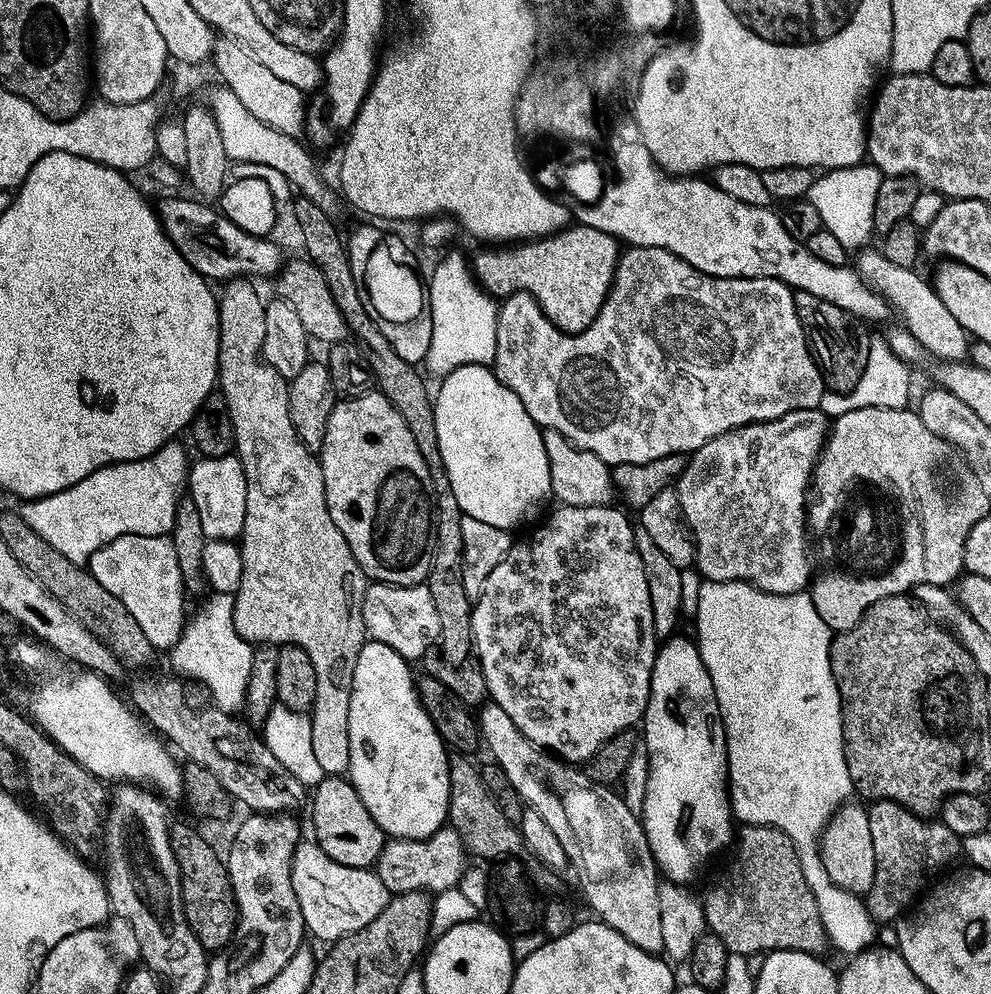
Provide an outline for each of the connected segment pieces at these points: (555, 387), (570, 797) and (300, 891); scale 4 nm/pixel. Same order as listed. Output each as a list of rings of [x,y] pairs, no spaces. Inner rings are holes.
[[[633,248],[621,251],[620,261],[616,263],[616,273],[612,279],[612,288],[608,291],[608,296],[604,300],[604,305],[599,314],[594,318],[594,322],[586,330],[575,334],[563,332],[560,328],[556,328],[544,317],[544,312],[536,305],[536,300],[529,292],[513,292],[511,296],[503,297],[502,303],[499,305],[496,314],[496,358],[494,361],[494,371],[505,386],[514,390],[519,396],[519,400],[526,406],[527,413],[534,418],[536,424],[543,429],[557,429],[564,437],[566,437],[573,445],[586,452],[592,452],[596,457],[602,458],[605,464],[615,466],[617,464],[645,464],[648,461],[656,461],[660,457],[691,454],[700,449],[707,440],[721,436],[724,433],[732,431],[738,427],[744,427],[747,424],[760,423],[766,420],[777,420],[779,416],[790,414],[794,410],[806,410],[807,408],[817,407],[819,400],[826,391],[826,381],[822,375],[822,369],[816,363],[815,355],[809,345],[807,336],[804,335],[804,327],[800,325],[800,319],[796,313],[796,298],[793,289],[783,284],[781,280],[774,278],[718,278],[717,276],[703,276],[698,270],[694,270],[694,266],[690,266],[682,258],[678,258],[674,254],[670,254],[661,248]]]
[[[485,703],[479,709],[478,723],[485,747],[488,746],[493,755],[491,757],[510,779],[515,792],[524,803],[537,810],[546,826],[551,828],[558,842],[562,844],[567,863],[571,869],[574,868],[580,888],[600,922],[618,930],[627,941],[634,942],[639,949],[653,954],[661,953],[664,943],[661,899],[658,898],[660,880],[641,817],[626,806],[623,795],[613,787],[594,782],[583,769],[570,765],[545,749],[537,747],[536,744],[530,743],[518,726],[511,721],[510,714],[497,704]]]
[[[315,842],[297,845],[292,860],[292,880],[307,931],[325,942],[340,940],[370,926],[370,922],[386,910],[390,899],[376,871],[342,866],[342,862],[334,862],[334,858],[327,856]]]

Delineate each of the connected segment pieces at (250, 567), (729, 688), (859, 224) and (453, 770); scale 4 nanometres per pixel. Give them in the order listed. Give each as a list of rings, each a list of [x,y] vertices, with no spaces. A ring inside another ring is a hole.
[[[241,278],[230,280],[223,285],[224,293],[219,293],[218,307],[220,309],[220,370],[218,373],[218,388],[224,400],[228,404],[228,413],[234,426],[236,435],[235,455],[240,457],[242,470],[246,474],[246,522],[240,531],[238,543],[242,554],[242,582],[240,588],[234,594],[234,626],[242,639],[247,640],[253,646],[262,644],[274,644],[283,646],[297,644],[310,654],[310,662],[314,662],[318,674],[318,694],[314,698],[314,706],[310,713],[312,725],[310,726],[310,738],[314,738],[314,755],[318,758],[322,770],[329,776],[339,776],[347,773],[350,762],[350,690],[354,678],[354,662],[358,662],[358,654],[366,643],[364,631],[364,619],[362,618],[362,598],[366,587],[364,571],[358,566],[346,538],[342,538],[342,530],[334,526],[334,518],[330,518],[330,510],[326,506],[326,486],[322,478],[322,470],[317,453],[312,452],[302,443],[295,432],[294,422],[291,421],[290,406],[288,405],[289,381],[283,380],[268,364],[265,364],[262,355],[264,351],[264,339],[266,338],[266,314],[264,306],[265,297],[256,293],[256,288],[251,279]]]
[[[704,580],[701,585],[701,588],[696,592],[696,633],[694,633],[694,639],[702,662],[714,682],[714,694],[718,698],[720,714],[724,717],[724,737],[728,747],[728,787],[735,819],[741,825],[761,824],[767,828],[777,828],[795,842],[800,853],[806,882],[819,904],[822,917],[824,917],[823,928],[827,932],[831,947],[846,954],[856,954],[873,942],[875,923],[869,918],[867,907],[863,905],[855,893],[834,888],[830,882],[830,876],[826,874],[826,870],[821,864],[819,853],[816,853],[821,832],[828,825],[832,815],[851,797],[848,795],[853,795],[854,792],[850,770],[844,757],[844,721],[840,709],[840,686],[837,673],[832,671],[831,655],[834,634],[826,626],[826,622],[822,622],[822,618],[818,618],[818,610],[814,610],[814,602],[807,591],[786,594],[785,596],[770,594],[769,592],[760,592],[754,585],[741,580],[731,580],[730,582]]]
[[[861,162],[853,168],[834,168],[813,179],[806,199],[821,215],[823,228],[830,230],[844,248],[863,249],[867,245],[864,243],[873,238],[874,202],[881,179],[882,173],[871,162]]]
[[[452,754],[448,757],[448,773],[450,774],[450,802],[448,803],[448,820],[451,827],[461,838],[465,849],[480,860],[495,862],[517,855],[519,848],[525,847],[520,829],[506,814],[502,814],[502,806],[490,794],[486,782],[480,776],[478,764],[468,754]]]

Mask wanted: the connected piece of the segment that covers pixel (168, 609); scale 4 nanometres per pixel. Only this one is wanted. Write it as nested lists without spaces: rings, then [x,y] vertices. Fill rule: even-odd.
[[[171,535],[120,536],[99,548],[86,567],[95,580],[102,582],[102,586],[106,586],[106,590],[130,610],[134,622],[142,626],[142,634],[150,638],[157,650],[171,650],[175,646],[186,623],[186,593]]]

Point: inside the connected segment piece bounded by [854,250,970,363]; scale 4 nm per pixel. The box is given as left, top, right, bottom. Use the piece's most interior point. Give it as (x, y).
(940, 335)

